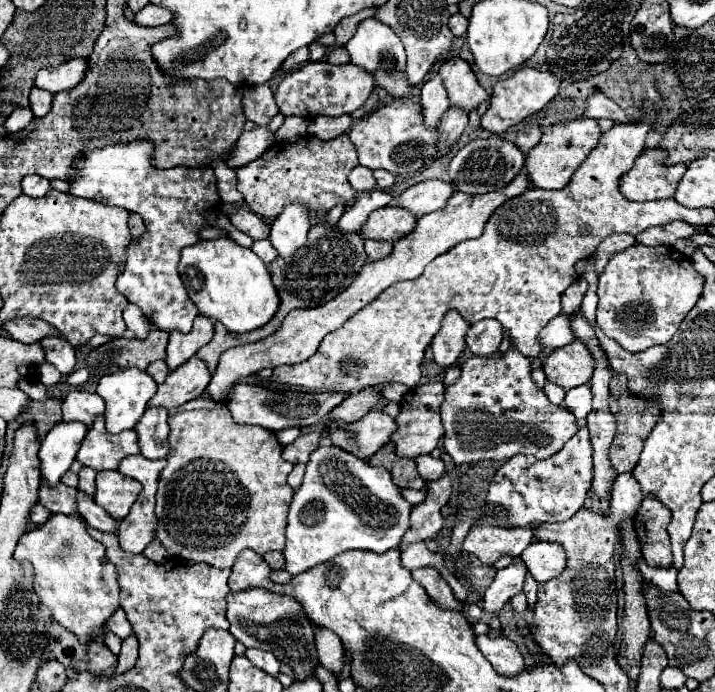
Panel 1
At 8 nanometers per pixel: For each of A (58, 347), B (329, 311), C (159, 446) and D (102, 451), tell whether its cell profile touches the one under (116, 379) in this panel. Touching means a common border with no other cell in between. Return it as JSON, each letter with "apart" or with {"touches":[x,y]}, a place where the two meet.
{"A":"apart","B":"apart","C":{"touches":[140,418]},"D":{"touches":[111,431]}}

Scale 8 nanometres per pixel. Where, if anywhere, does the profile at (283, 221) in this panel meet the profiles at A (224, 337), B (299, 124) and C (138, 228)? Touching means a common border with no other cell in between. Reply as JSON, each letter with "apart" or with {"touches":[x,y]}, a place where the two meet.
{"A":{"touches":[298,248]},"B":"apart","C":"apart"}

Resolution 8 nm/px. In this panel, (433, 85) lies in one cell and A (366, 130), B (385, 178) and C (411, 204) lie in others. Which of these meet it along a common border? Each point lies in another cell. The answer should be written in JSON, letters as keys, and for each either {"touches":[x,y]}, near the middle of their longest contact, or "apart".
{"A":{"touches":[423,115]},"B":"apart","C":"apart"}

